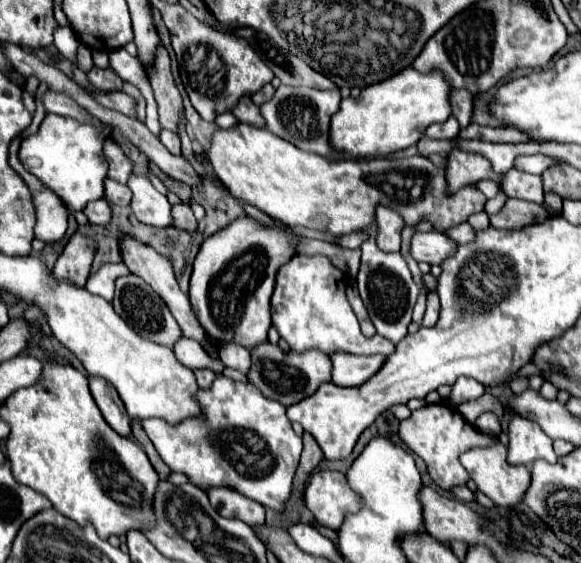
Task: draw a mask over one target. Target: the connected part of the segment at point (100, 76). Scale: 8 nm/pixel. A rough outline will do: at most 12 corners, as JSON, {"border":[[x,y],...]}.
{"border":[[94,67],[88,73],[98,91],[120,91],[118,73]]}

